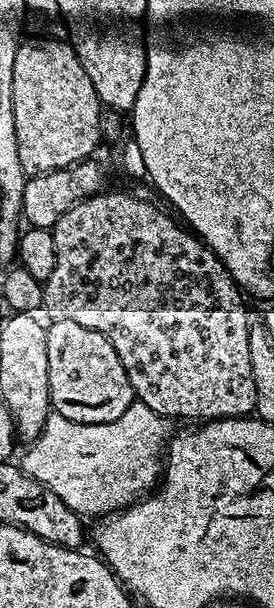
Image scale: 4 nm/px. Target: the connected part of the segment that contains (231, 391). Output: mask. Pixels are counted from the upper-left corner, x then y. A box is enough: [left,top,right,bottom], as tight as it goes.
[43,191,256,423]

